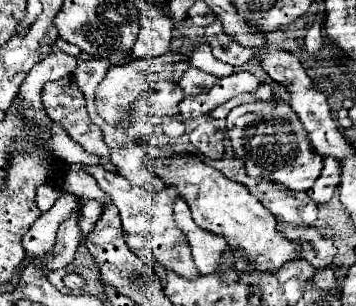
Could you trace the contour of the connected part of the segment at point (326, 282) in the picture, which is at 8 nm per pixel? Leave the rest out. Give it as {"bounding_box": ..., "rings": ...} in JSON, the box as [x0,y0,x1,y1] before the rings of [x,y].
{"bounding_box":[314,268,336,290],"rings":[[[332,268],[326,270],[316,270],[314,274],[314,288],[322,288],[322,290],[332,290],[336,286],[336,276]]]}

